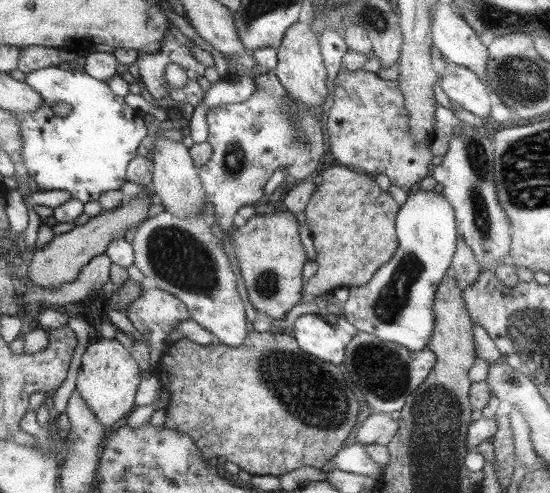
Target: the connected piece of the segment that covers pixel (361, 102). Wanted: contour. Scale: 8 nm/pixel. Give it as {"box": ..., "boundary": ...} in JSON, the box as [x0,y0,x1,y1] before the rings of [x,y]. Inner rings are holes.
{"box":[322,66,437,192],"boundary":[[[340,66],[330,102],[322,116],[329,136],[329,152],[335,162],[371,176],[385,174],[390,184],[406,192],[427,176],[427,166],[437,160],[433,142],[416,143],[410,133],[405,96],[397,79],[383,80],[371,71],[348,71]]]}

